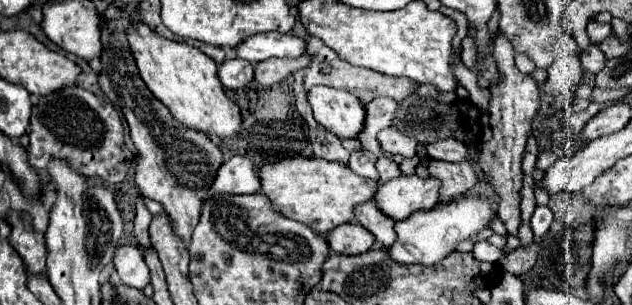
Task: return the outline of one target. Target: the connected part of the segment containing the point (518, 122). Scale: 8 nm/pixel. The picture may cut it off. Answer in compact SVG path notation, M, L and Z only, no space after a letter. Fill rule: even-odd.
M502 33L494 39L492 59L498 67L498 81L490 85L490 101L488 101L488 113L490 113L490 127L492 127L492 141L484 143L482 147L482 159L480 165L486 175L492 177L494 189L500 195L498 201L498 217L502 219L508 233L518 233L520 225L520 189L522 189L522 153L526 147L526 135L532 131L530 119L536 115L540 107L540 89L538 81L532 75L524 75L514 65L514 45L510 39L506 39Z

